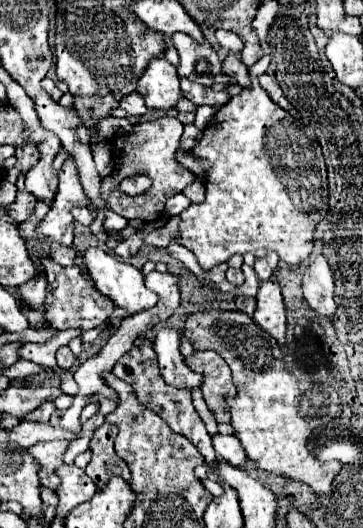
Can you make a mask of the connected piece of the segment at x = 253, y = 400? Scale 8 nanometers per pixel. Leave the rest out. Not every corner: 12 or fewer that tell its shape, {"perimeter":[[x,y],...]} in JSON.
{"perimeter":[[242,312],[184,334],[232,370],[232,426],[262,470],[330,492],[340,462],[310,450],[278,342]]}

